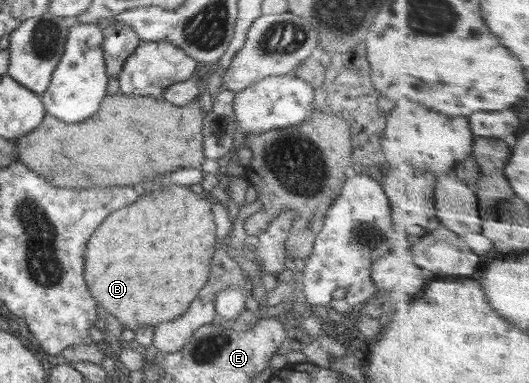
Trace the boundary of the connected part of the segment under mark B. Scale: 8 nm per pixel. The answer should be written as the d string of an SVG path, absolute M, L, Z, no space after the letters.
M176 183L142 195L136 203L110 213L94 230L85 249L84 267L88 273L83 275L97 304L133 332L140 326L156 327L181 317L207 284L210 261L216 251L216 224L210 202L204 197Z

